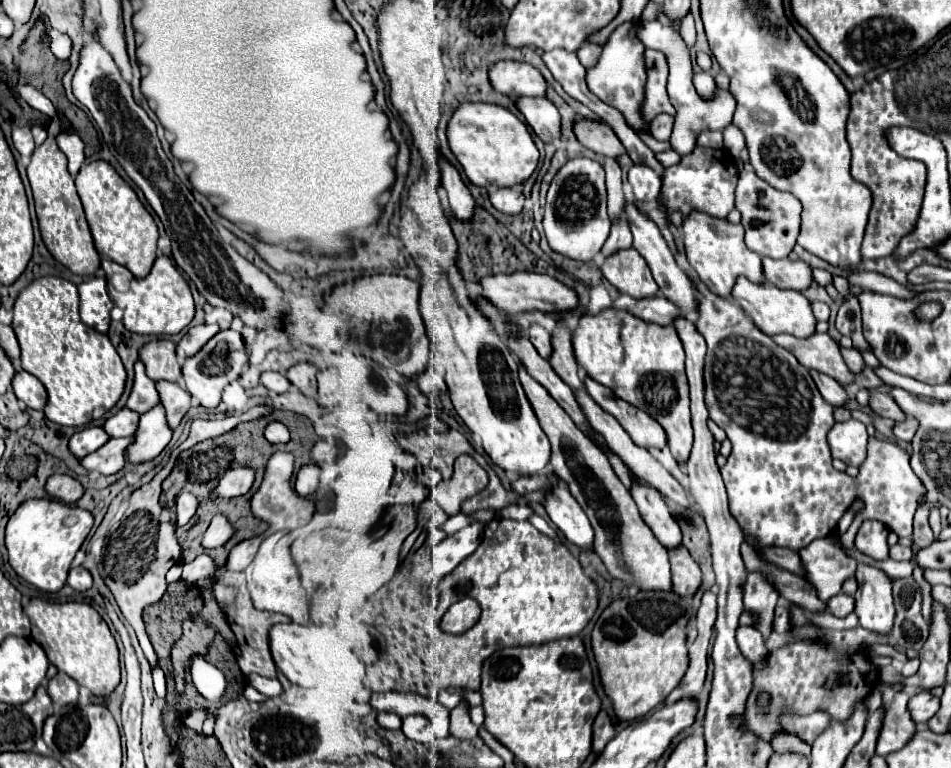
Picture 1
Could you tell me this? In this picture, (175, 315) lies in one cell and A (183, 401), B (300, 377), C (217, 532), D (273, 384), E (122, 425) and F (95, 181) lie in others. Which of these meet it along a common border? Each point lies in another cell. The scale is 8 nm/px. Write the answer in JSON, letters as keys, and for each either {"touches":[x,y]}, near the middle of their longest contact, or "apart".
{"A":"apart","B":"apart","C":"apart","D":"apart","E":"apart","F":{"touches":[128,269]}}

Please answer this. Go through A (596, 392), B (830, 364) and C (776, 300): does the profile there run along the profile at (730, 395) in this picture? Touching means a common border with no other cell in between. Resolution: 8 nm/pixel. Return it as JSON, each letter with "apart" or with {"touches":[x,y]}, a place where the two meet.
{"A":"apart","B":{"touches":[792,354]},"C":{"touches":[751,319]}}

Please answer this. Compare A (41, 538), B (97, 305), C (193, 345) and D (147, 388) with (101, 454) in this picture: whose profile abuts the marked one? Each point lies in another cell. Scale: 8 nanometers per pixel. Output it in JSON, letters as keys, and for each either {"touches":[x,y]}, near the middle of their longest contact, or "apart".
{"A":"apart","B":"apart","C":"apart","D":"apart"}

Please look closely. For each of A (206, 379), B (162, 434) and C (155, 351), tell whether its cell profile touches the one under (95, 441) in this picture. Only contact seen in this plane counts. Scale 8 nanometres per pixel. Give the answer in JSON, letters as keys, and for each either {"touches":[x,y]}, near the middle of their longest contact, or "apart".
{"A":"apart","B":"apart","C":"apart"}

